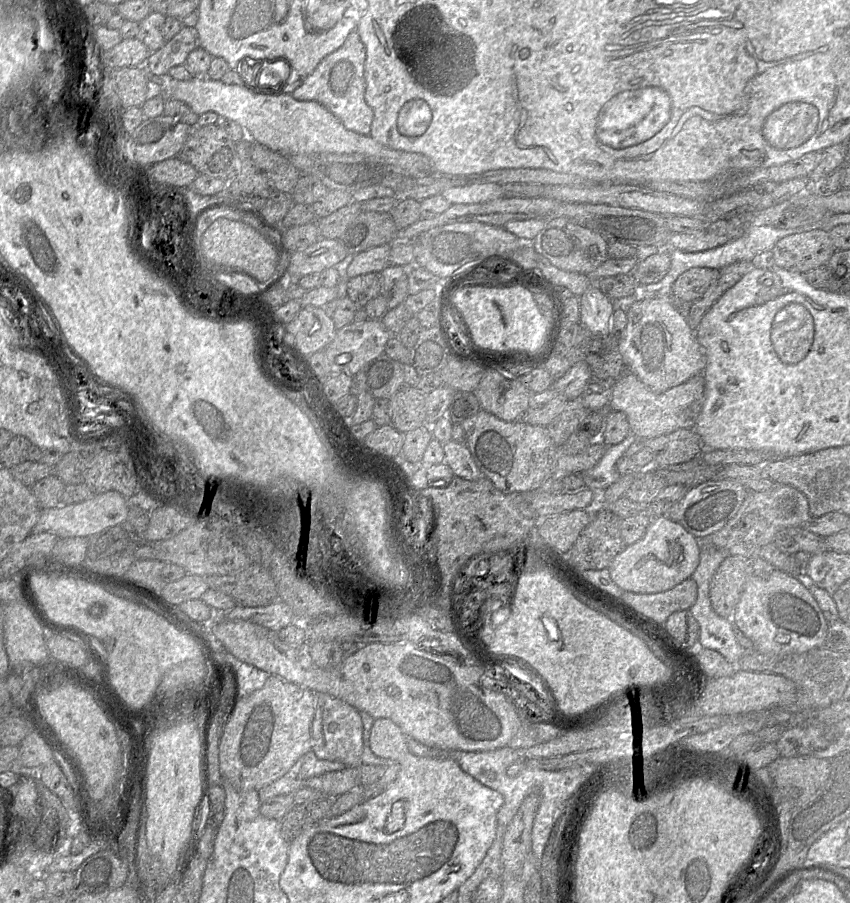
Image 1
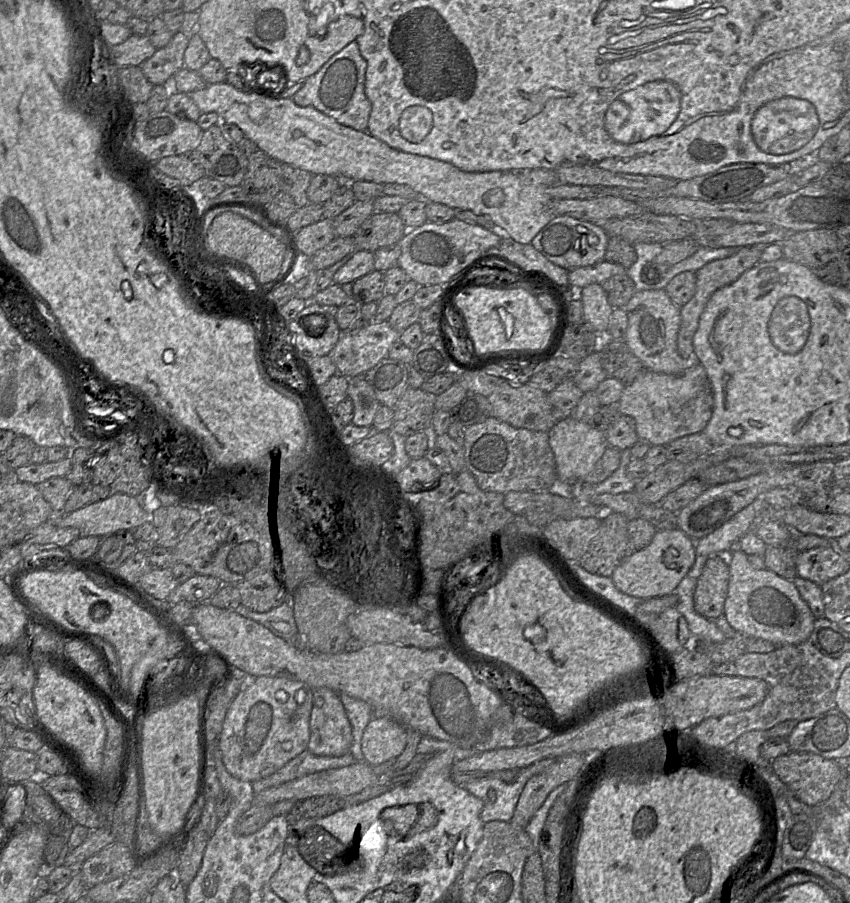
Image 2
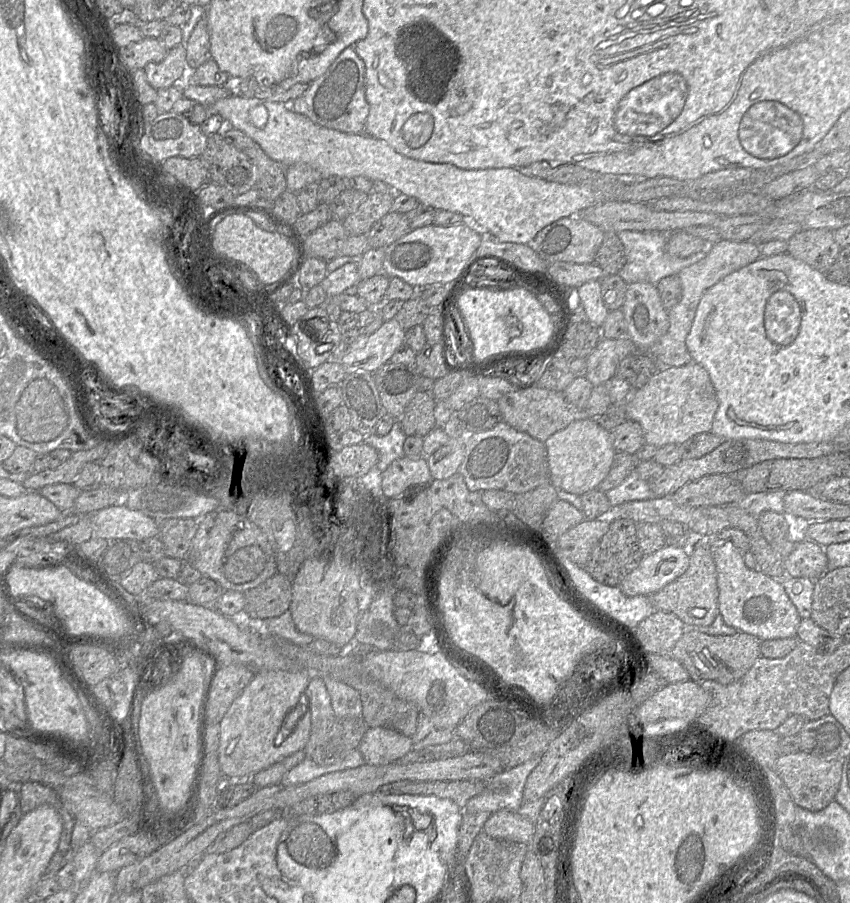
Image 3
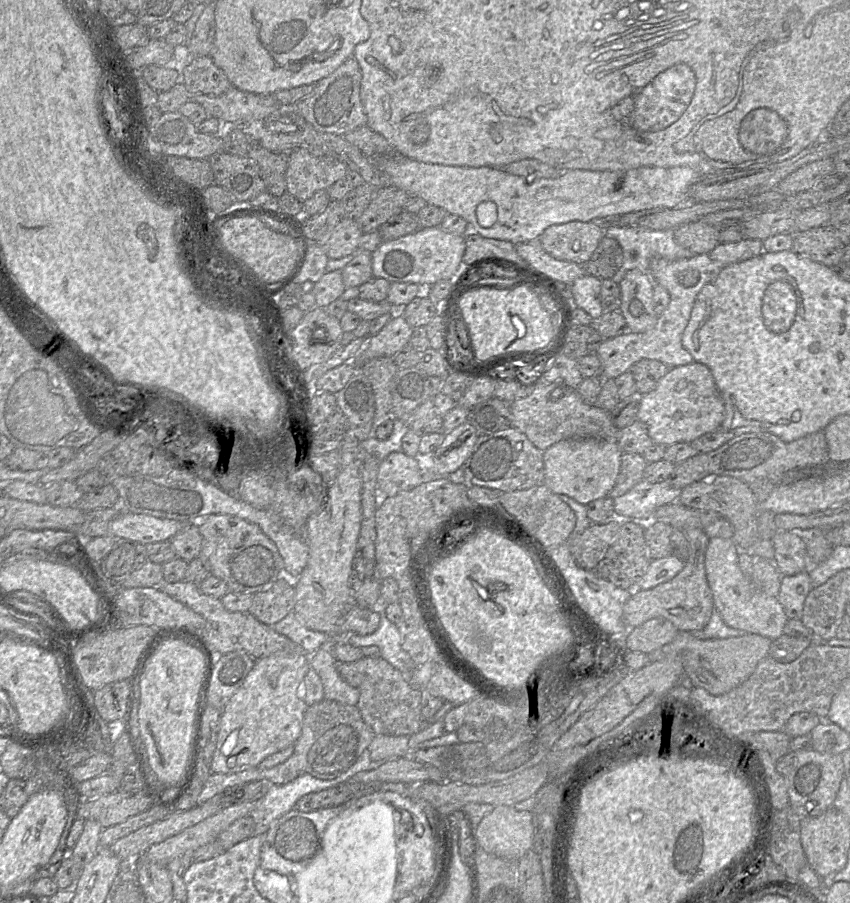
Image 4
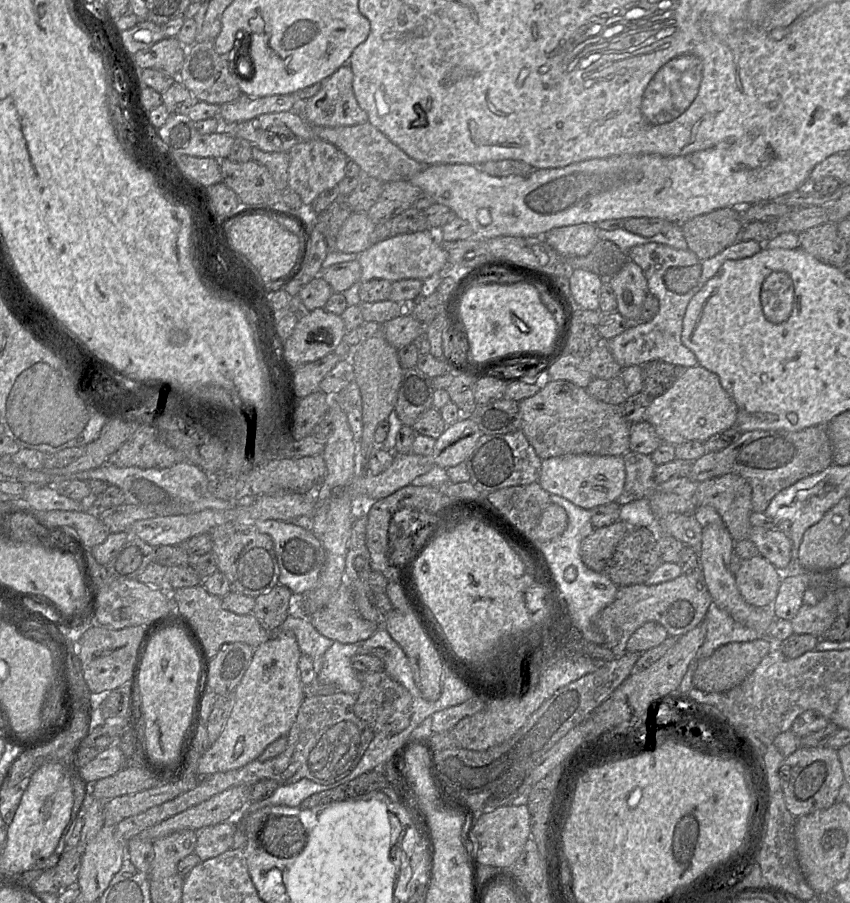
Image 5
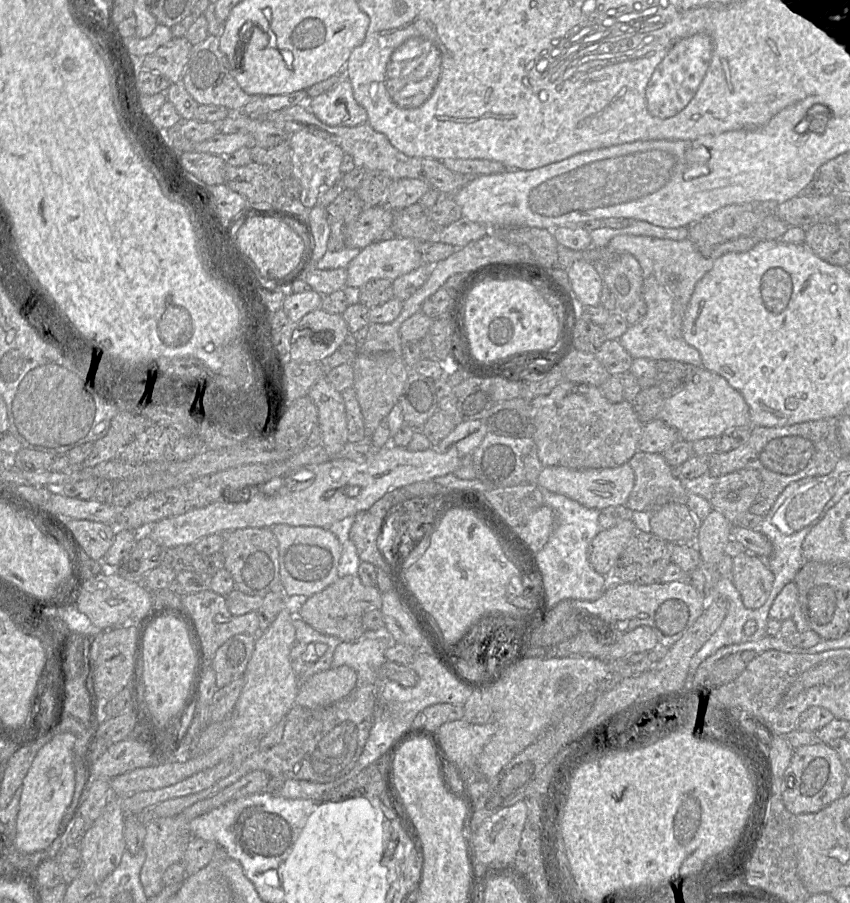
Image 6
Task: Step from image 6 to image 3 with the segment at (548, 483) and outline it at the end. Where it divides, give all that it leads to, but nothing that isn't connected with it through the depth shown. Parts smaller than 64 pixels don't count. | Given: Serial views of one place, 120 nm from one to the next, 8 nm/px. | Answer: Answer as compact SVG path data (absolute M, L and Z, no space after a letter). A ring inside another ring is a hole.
M595 418L570 423L551 435L544 444L548 456L550 483L555 488L579 496L598 488L608 475L616 453L612 433L600 426Z

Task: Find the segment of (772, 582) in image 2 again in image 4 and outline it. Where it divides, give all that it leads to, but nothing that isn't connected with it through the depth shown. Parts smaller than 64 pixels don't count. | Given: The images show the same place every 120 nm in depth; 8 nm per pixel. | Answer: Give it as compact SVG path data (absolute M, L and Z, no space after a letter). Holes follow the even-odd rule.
M712 538L705 555L706 578L713 595L714 608L731 628L749 634L761 635L772 641L783 635L788 617L777 597L758 590L750 578L743 574L738 564L740 549L732 538Z

